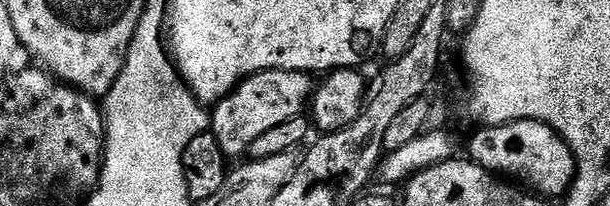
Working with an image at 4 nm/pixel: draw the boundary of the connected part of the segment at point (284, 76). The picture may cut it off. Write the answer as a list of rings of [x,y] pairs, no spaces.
[[[261,71],[255,75],[247,75],[233,91],[228,92],[217,103],[213,104],[209,130],[216,137],[222,154],[227,157],[233,155],[245,156],[250,150],[252,141],[268,133],[268,129],[276,129],[276,125],[284,125],[290,119],[297,119],[303,114],[302,106],[307,106],[312,95],[310,87],[311,76],[304,71]]]

